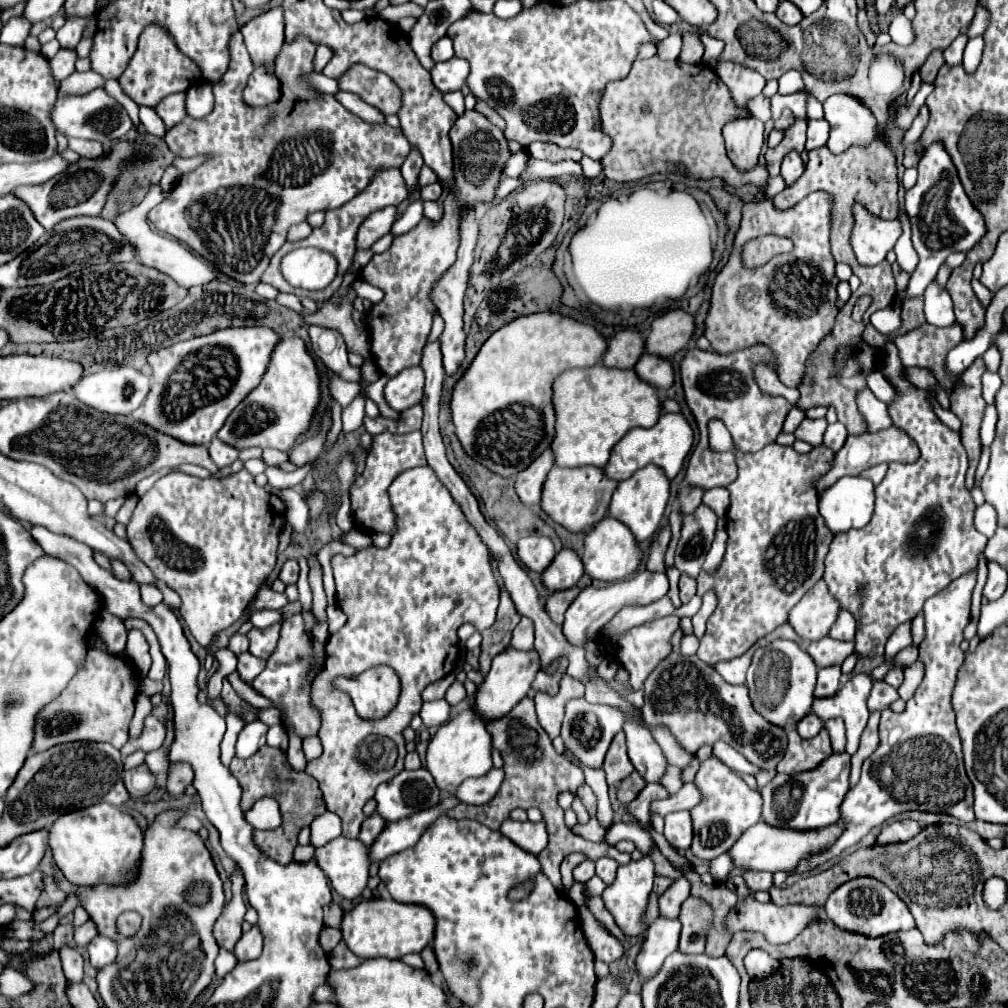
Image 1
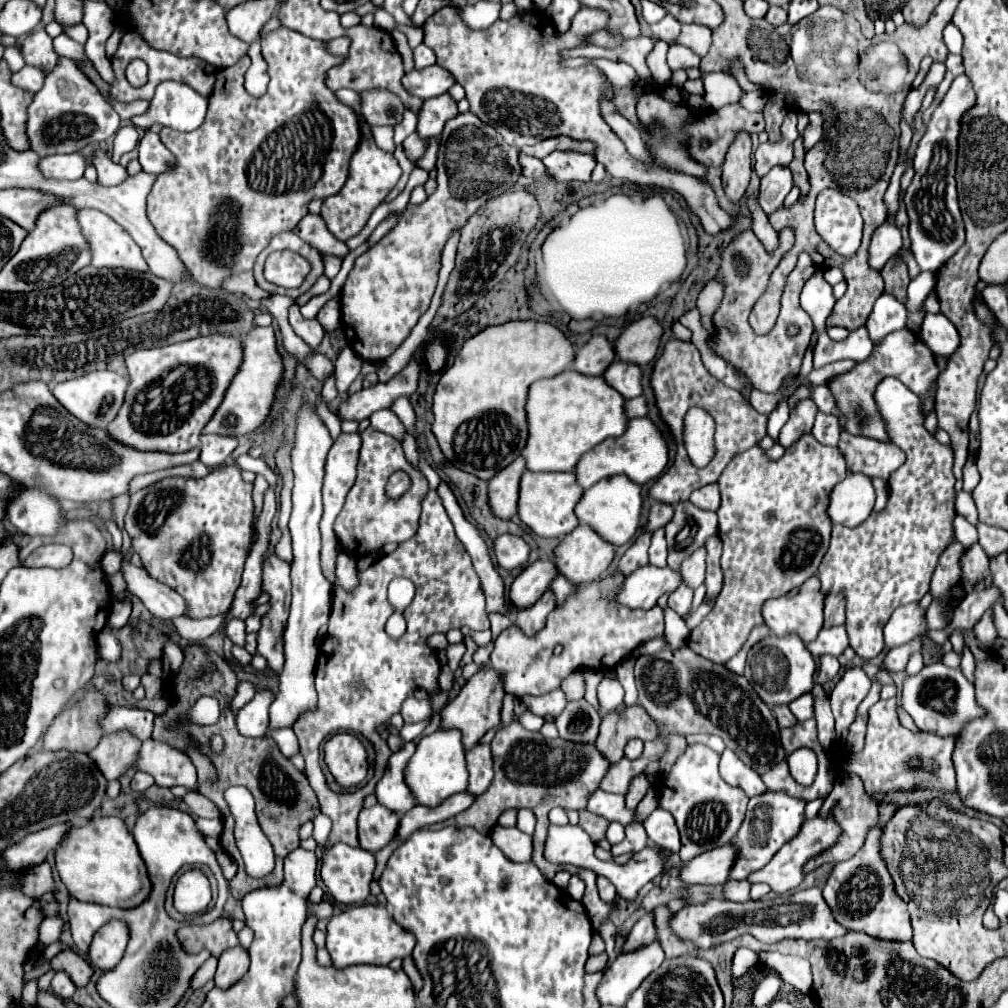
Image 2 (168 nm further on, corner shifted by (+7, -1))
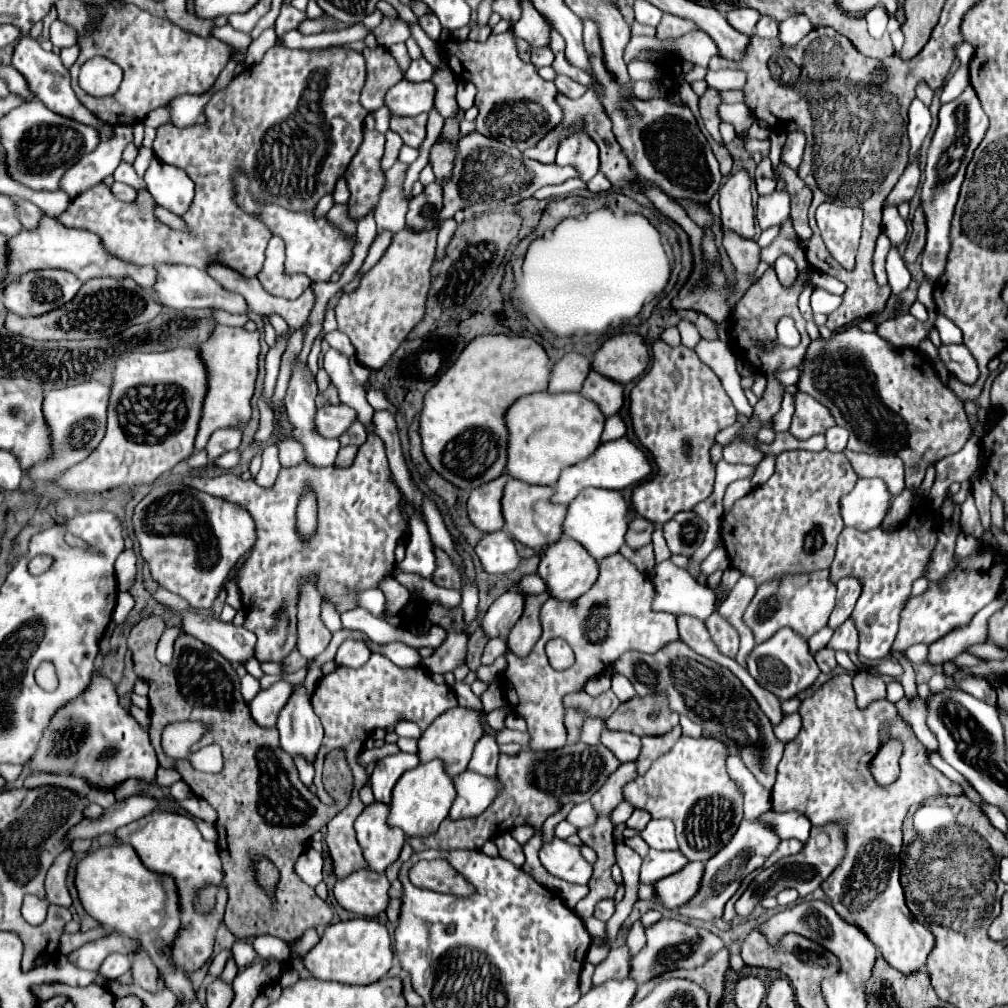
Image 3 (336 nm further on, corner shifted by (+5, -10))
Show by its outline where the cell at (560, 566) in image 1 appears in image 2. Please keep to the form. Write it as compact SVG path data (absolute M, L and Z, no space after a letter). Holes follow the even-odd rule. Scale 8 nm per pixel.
M537 560L529 564L509 588L509 604L517 610L533 606L533 602L549 588L549 582L557 576L557 568L549 560Z

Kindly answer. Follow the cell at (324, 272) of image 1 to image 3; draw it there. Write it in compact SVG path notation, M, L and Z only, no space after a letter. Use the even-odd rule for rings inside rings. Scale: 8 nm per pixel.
M245 175L235 177L235 187L237 187L237 203L241 207L245 207L245 211L259 213L263 223L271 229L271 233L285 241L285 245L287 245L286 273L291 275L305 273L313 281L317 279L317 281L327 282L343 263L348 263L349 259L352 259L355 241L345 239L341 231L337 231L335 227L331 227L327 223L327 219L315 219L313 213L287 211L279 205L267 205L267 207L257 205L251 191L247 189L247 177Z

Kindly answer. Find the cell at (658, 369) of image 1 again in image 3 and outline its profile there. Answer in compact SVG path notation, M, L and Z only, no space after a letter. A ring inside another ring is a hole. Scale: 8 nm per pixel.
M591 371L591 375L585 379L581 395L599 403L605 417L619 413L623 407L623 385L605 375L599 375L597 371Z

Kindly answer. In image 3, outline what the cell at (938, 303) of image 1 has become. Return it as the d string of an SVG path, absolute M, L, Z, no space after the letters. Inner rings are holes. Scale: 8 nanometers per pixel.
M941 345L937 349L937 359L963 383L971 385L979 377L977 363L965 345Z

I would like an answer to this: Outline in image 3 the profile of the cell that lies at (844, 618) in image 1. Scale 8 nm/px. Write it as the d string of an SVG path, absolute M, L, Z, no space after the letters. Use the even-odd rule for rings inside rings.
M841 579L837 583L837 607L833 609L829 619L831 629L837 629L841 623L847 621L847 617L851 617L859 593L861 593L859 579Z

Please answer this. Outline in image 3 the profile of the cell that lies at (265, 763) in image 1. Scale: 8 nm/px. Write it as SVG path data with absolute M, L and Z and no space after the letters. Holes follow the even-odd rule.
M161 617L143 619L131 629L129 649L133 651L137 677L143 677L149 683L149 739L157 753L159 765L177 769L191 791L197 797L203 797L217 811L217 849L225 871L221 887L229 893L225 911L227 929L237 939L273 935L287 943L295 943L307 929L329 927L333 909L315 895L315 889L307 887L293 873L293 865L295 859L305 851L311 835L333 819L333 815L329 813L333 813L335 805L323 805L319 797L301 783L291 755L285 753L279 745L279 733L275 729L263 731L261 727L255 727L255 723L251 723L247 703L243 703L243 697L239 693L239 675L223 655L219 655L205 643L199 643L199 639L183 633L175 641L175 659L171 661L171 665L159 665L155 649L163 629L165 623L161 621ZM185 719L213 723L211 733L195 743L191 751L219 743L223 747L225 759L225 767L219 775L193 771L187 759L171 759L161 751L163 727ZM251 853L261 853L277 865L281 873L275 891L277 905L273 905L267 893L255 883L251 861L247 859Z

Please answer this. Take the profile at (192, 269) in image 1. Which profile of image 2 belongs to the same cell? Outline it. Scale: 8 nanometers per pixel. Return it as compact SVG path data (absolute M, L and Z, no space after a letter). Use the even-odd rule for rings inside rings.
M77 210L81 234L89 242L91 266L95 268L125 268L143 272L145 260L133 238L109 216L99 210Z

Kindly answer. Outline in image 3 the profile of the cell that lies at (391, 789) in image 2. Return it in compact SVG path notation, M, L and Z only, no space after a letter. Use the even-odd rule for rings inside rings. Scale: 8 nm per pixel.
M397 753L397 755L389 755L377 761L371 775L371 789L373 789L375 799L389 805L393 787L399 781L399 777L417 765L419 765L417 753Z

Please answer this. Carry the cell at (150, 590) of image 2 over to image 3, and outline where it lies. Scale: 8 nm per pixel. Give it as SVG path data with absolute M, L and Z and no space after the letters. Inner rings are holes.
M173 609L169 611L181 617L179 627L183 633L197 637L205 645L219 651L225 659L243 663L245 659L253 657L253 647L257 639L255 633L247 631L245 627L235 627L231 623L223 623L213 617L203 617L193 611L181 611L181 613Z

